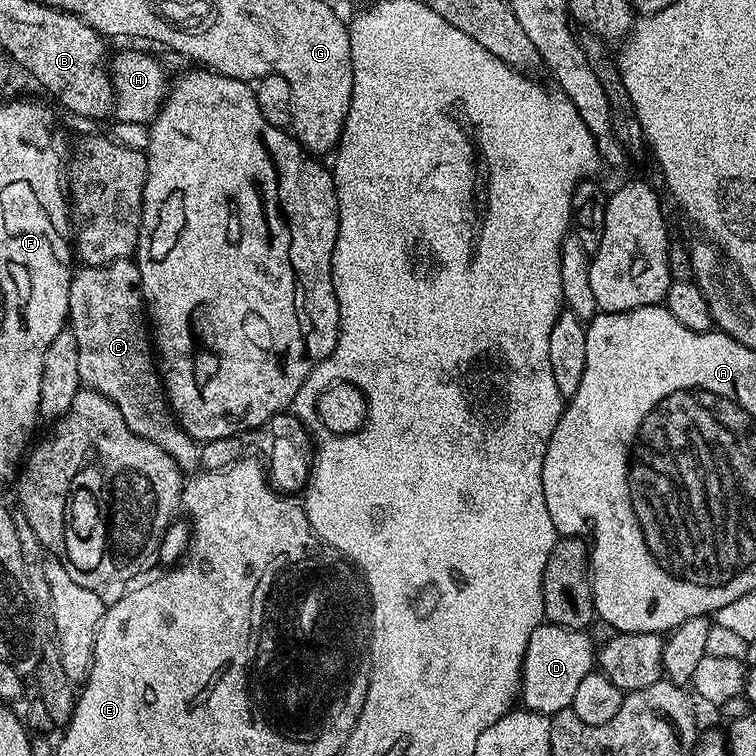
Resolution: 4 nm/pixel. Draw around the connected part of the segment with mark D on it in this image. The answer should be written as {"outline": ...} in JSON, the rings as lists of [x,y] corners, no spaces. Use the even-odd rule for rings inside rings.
{"outline":[[[541,622],[530,634],[530,642],[526,642],[524,661],[520,667],[520,690],[519,699],[524,699],[523,707],[529,712],[541,712],[544,716],[551,718],[558,710],[566,710],[572,707],[572,699],[578,691],[582,678],[586,678],[588,672],[593,671],[598,660],[598,652],[592,648],[592,640],[587,631],[579,628],[563,628],[557,624]]]}

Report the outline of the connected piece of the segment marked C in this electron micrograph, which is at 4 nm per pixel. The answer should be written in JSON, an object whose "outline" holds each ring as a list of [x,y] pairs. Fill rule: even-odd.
{"outline":[[[135,259],[115,260],[106,266],[81,267],[70,282],[68,324],[78,342],[78,374],[85,389],[105,396],[118,406],[126,426],[142,438],[162,446],[166,454],[174,458],[180,471],[192,474],[200,468],[201,445],[180,427],[162,387],[162,377],[154,359],[154,344],[150,339],[150,328],[146,323],[144,297],[140,295],[140,275]]]}

